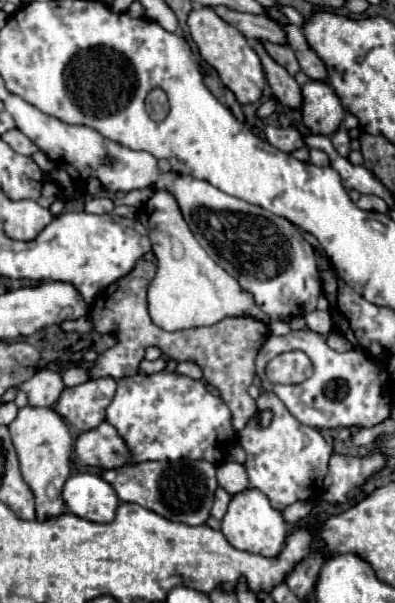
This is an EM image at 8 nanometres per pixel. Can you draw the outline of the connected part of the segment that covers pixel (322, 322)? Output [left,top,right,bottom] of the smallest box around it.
[305,311,331,335]

